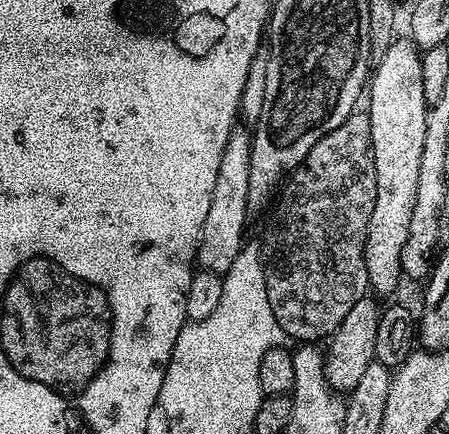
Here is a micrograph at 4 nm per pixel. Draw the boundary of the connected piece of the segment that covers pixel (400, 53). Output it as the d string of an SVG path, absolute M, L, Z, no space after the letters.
M404 38L385 48L380 63L379 58L375 63L366 90L366 113L370 120L370 136L374 140L378 192L374 200L374 212L370 212L370 228L366 228L364 259L368 285L376 296L394 293L396 285L402 281L400 257L402 246L407 243L410 233L410 218L418 192L418 172L429 111L426 96L422 96L421 51L415 42Z

